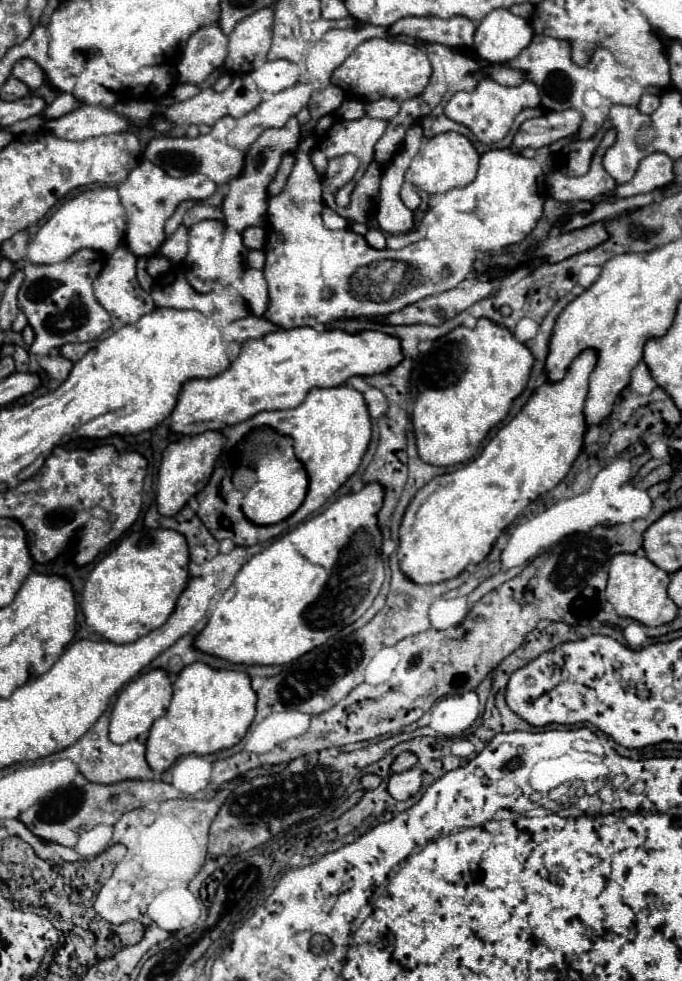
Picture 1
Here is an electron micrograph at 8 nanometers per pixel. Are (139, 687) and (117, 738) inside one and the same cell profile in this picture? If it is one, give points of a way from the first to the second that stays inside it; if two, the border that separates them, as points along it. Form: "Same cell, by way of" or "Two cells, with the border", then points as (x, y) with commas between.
Same cell, by way of (121, 705)

